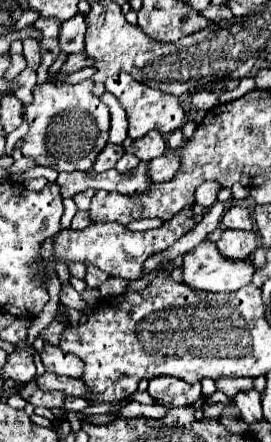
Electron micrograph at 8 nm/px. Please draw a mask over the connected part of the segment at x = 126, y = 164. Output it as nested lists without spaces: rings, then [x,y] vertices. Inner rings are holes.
[[[124,154],[124,156],[118,160],[116,170],[118,170],[120,174],[128,174],[128,172],[132,172],[138,164],[140,164],[140,160],[138,160],[134,154]]]

